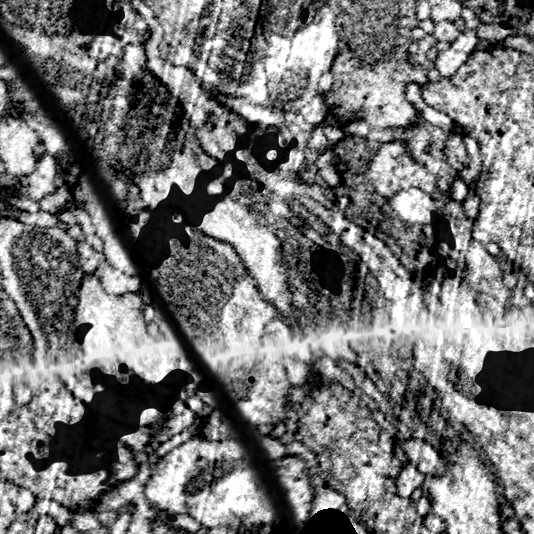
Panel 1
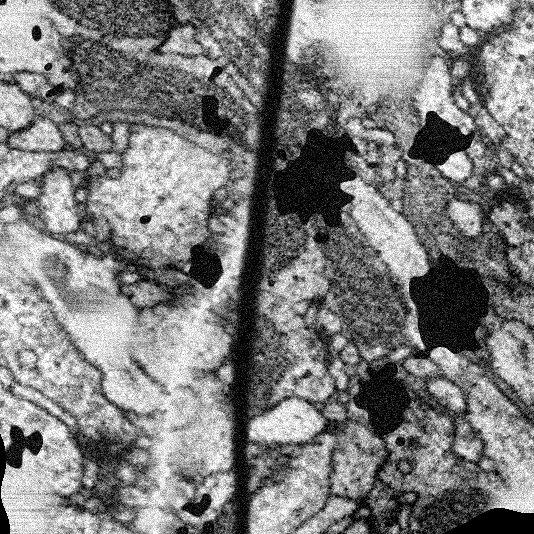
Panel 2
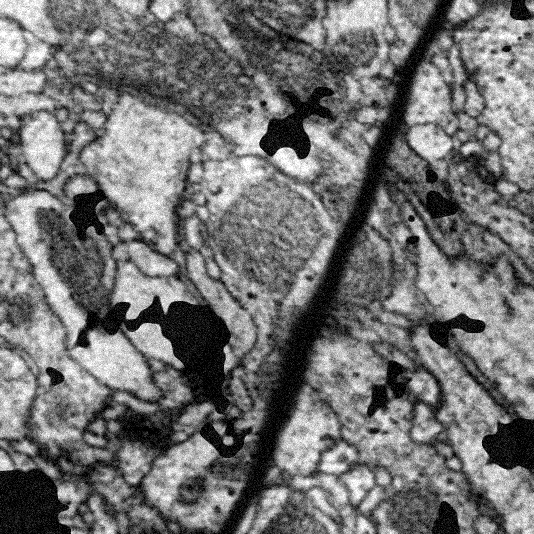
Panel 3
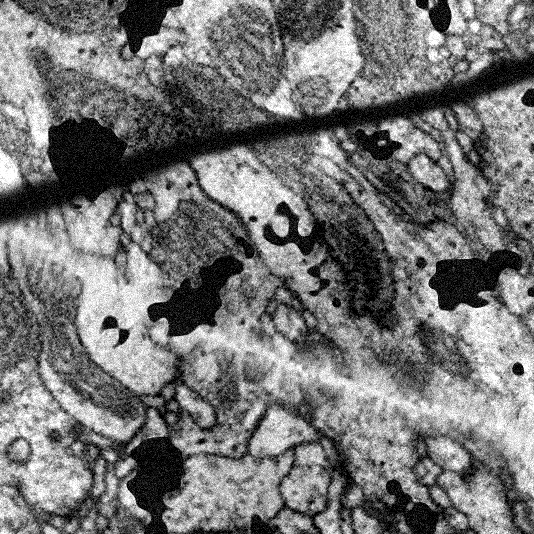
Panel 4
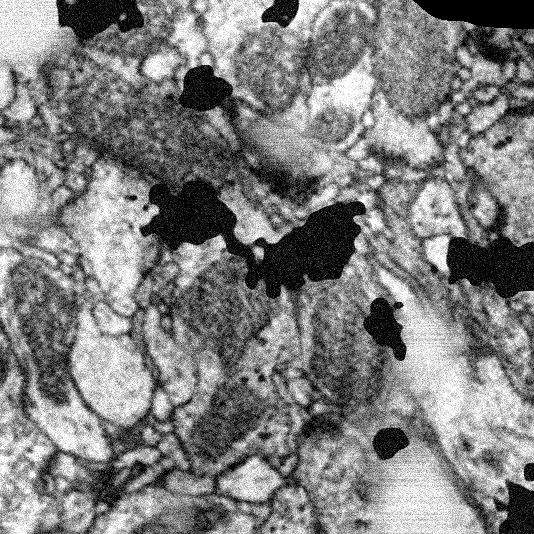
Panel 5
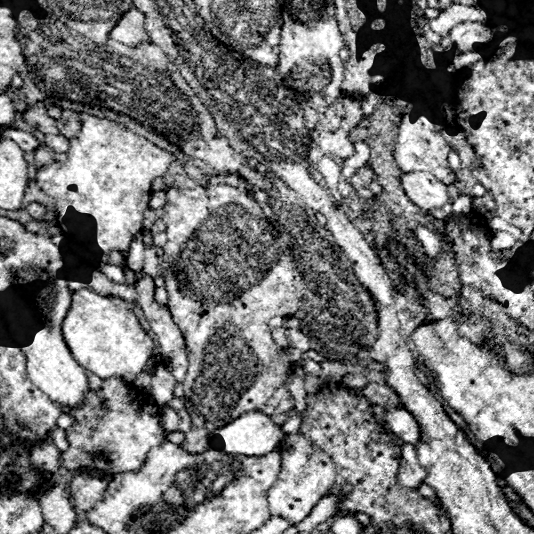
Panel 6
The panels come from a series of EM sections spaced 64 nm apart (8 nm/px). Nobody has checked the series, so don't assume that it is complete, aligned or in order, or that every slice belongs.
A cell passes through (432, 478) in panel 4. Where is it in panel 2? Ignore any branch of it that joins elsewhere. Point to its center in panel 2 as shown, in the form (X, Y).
(467, 447)

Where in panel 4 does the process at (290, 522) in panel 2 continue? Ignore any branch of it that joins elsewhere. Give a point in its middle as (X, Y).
(209, 496)

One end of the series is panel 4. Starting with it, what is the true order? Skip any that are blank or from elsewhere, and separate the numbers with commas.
4, 1, 5, 3, 6, 2

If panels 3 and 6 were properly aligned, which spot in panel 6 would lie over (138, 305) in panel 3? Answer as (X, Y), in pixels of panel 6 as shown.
(90, 329)

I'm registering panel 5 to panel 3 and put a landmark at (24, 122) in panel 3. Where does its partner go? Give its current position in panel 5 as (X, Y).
(3, 173)

